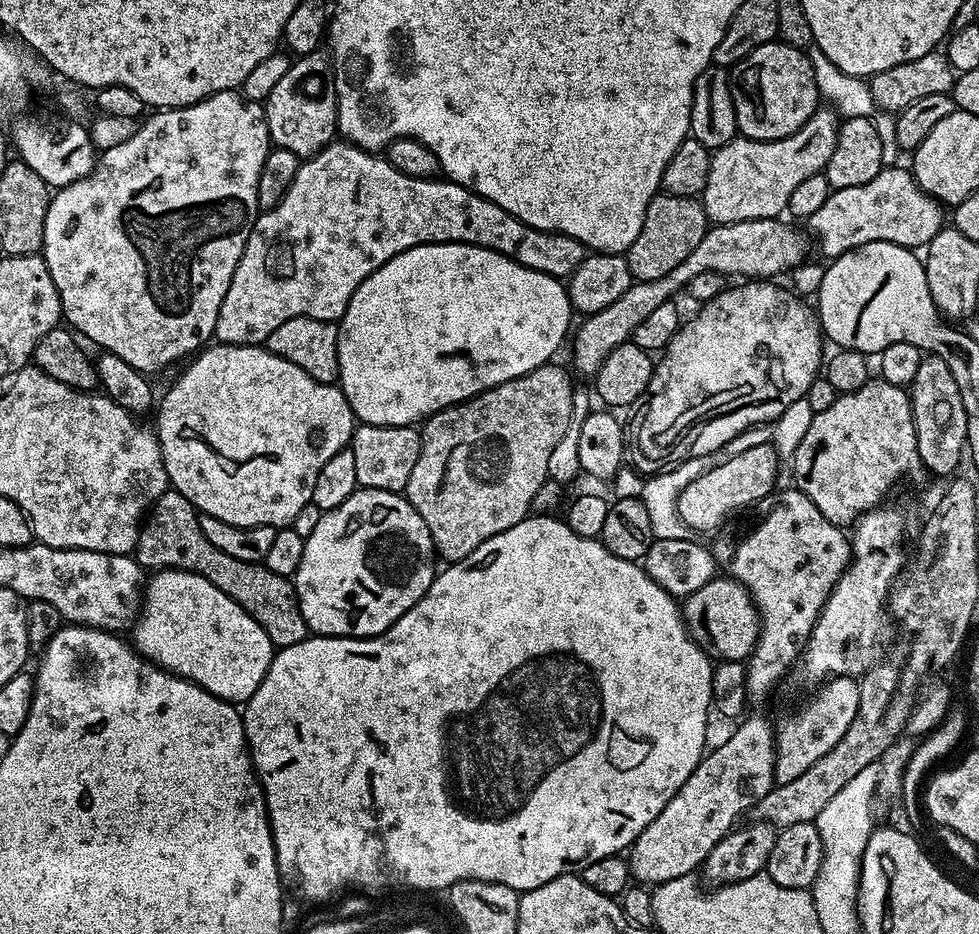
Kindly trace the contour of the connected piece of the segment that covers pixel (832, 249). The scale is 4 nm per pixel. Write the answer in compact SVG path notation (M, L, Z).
M886 166L866 186L833 190L824 205L808 217L806 227L812 231L822 255L835 258L851 248L866 246L866 242L894 242L894 246L903 248L927 249L934 234L945 227L946 212L940 201L916 185L907 167L900 167Z

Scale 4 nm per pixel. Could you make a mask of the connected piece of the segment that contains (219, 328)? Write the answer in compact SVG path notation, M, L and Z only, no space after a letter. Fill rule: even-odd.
M333 142L325 146L316 156L307 157L301 163L298 174L294 174L294 182L288 187L284 197L274 207L261 211L260 215L256 217L256 224L246 242L246 250L234 270L230 290L226 290L226 298L222 298L222 306L214 333L215 339L221 344L263 345L270 338L270 334L274 334L274 330L278 330L278 326L282 326L282 322L290 322L290 318L305 316L319 320L339 321L340 317L344 315L346 306L350 306L350 298L354 298L354 290L358 290L358 286L362 286L362 282L366 282L366 278L370 278L370 274L374 274L374 270L378 270L378 266L390 262L390 258L402 254L402 250L410 250L414 246L422 246L423 244L473 244L474 246L482 246L494 250L530 270L545 272L557 278L571 276L586 255L584 245L579 244L574 238L564 236L561 232L543 232L537 228L526 226L518 218L506 214L506 210L502 210L502 206L494 206L494 202L474 194L469 188L452 183L447 178L425 178L402 174L402 170L394 167L383 155L367 152L365 148L360 148L357 144Z

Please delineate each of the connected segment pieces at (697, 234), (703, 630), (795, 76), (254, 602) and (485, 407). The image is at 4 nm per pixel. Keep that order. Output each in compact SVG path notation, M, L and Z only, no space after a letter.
M658 194L646 210L638 238L634 238L626 253L633 277L636 280L653 280L662 278L662 274L670 274L670 270L674 270L678 262L690 258L690 250L694 250L694 246L702 242L709 227L710 221L699 199Z
M717 575L702 590L683 597L682 615L692 641L709 657L720 662L744 662L758 642L760 616L750 593L737 580L724 576Z
M779 39L750 50L731 69L730 79L736 127L741 137L750 140L786 138L801 128L822 104L807 51Z
M163 492L141 523L136 539L134 558L141 569L177 568L214 582L222 594L234 598L234 602L238 602L238 606L242 606L242 610L246 610L246 614L250 614L250 618L254 618L254 622L266 630L270 642L277 649L308 639L310 633L298 606L295 583L287 576L274 574L274 570L267 568L263 562L242 562L218 550L218 546L213 546L206 539L206 534L202 534L200 517L201 513L181 492Z
M549 362L530 374L502 382L473 400L435 412L423 421L418 463L410 473L406 499L422 514L422 522L430 529L441 561L466 558L482 542L494 538L494 534L502 534L502 530L510 530L510 526L518 526L518 522L530 515L534 494L550 478L547 470L550 454L570 425L573 393L571 378L556 362Z

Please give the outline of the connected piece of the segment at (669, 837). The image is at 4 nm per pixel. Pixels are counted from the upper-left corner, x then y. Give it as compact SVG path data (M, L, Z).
M749 715L741 719L740 724L733 730L732 736L728 736L716 749L709 751L704 759L682 782L682 790L662 806L662 814L638 834L638 838L632 843L630 849L630 872L636 876L641 885L655 886L662 882L670 882L674 878L693 875L703 865L704 860L718 846L722 837L733 831L736 819L749 810L752 810L756 803L766 797L768 791L774 785L774 762L776 761L776 749L774 747L774 734L772 728L758 716Z

